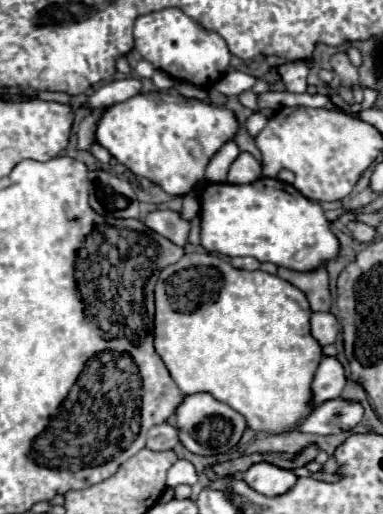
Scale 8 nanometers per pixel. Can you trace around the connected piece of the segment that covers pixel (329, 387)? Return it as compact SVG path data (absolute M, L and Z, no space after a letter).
M325 357L319 363L319 369L311 385L311 405L317 407L317 403L337 399L345 387L345 381L347 379L343 365L335 357Z

